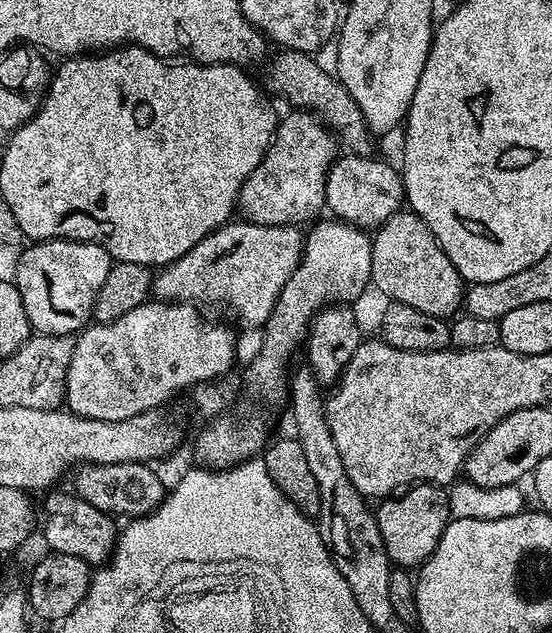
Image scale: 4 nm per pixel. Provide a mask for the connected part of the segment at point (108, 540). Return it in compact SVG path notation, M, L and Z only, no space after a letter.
M54 490L45 501L49 512L45 517L43 535L54 554L79 557L90 566L102 566L112 555L116 543L117 525L110 514L93 507L72 492Z

